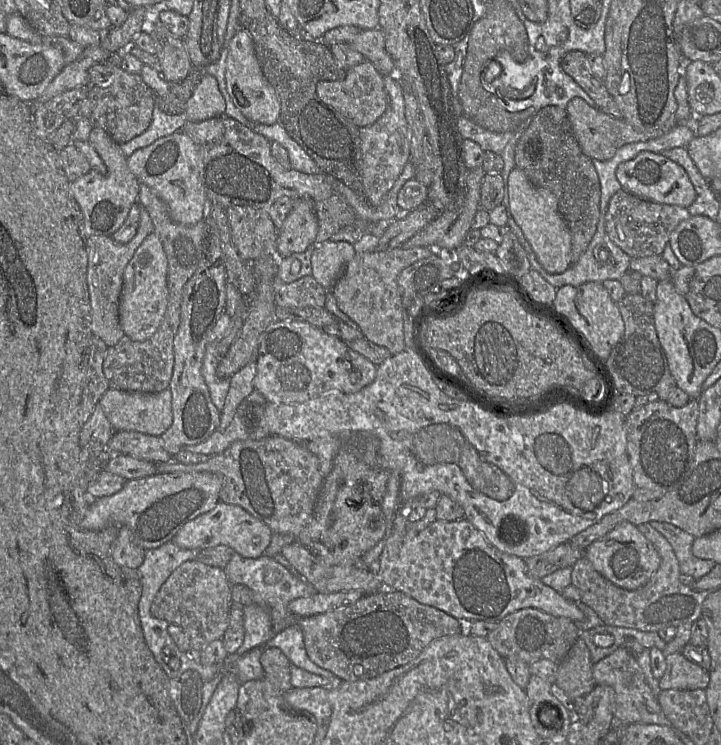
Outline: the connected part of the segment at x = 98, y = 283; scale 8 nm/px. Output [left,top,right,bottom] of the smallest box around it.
[87,207,154,348]

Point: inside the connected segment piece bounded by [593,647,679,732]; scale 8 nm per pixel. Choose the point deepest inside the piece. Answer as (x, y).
(634, 702)

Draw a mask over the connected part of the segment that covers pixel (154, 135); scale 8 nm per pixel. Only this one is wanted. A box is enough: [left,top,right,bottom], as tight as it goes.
[121,106,188,157]

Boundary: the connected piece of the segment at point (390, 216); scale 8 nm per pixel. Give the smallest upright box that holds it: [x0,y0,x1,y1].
[328,161,415,253]

